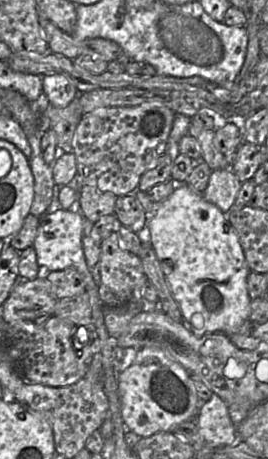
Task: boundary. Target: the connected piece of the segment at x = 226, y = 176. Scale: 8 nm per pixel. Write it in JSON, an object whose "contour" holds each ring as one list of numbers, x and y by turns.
{"contour":[[230,167,212,170,202,196,222,213,228,213,231,211,242,184]]}

